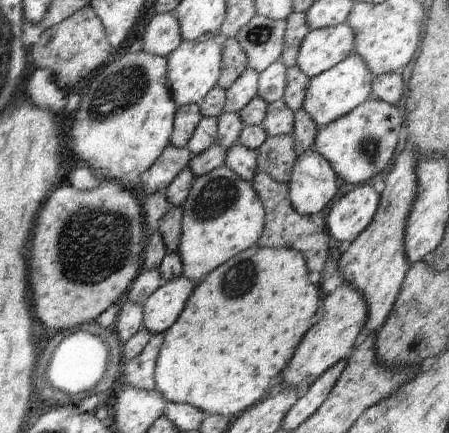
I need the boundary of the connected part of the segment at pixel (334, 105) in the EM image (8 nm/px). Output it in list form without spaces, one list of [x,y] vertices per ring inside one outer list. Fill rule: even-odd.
[[[354,53],[334,67],[310,78],[306,88],[303,108],[320,128],[344,117],[348,112],[372,97],[372,81],[374,73],[368,69],[366,61]]]

